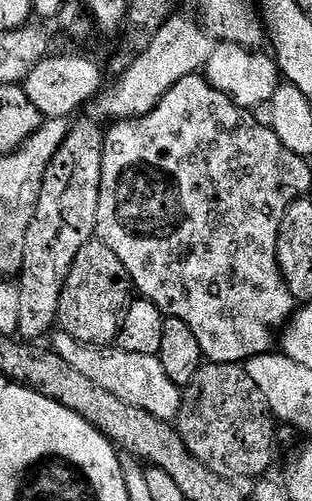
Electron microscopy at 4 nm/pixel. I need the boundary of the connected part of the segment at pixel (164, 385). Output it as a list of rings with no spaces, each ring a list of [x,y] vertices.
[[[59,331],[53,332],[51,339],[51,348],[55,353],[62,359],[66,359],[66,363],[70,363],[70,367],[82,371],[82,375],[86,375],[86,379],[90,379],[93,383],[98,383],[98,387],[110,391],[110,395],[122,399],[122,403],[142,407],[142,411],[150,411],[150,415],[163,421],[175,422],[176,416],[180,413],[182,389],[168,378],[159,357],[130,355],[130,351],[122,351],[115,347],[79,345],[70,335]]]

